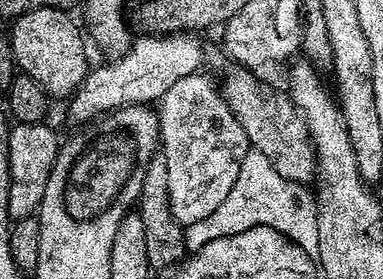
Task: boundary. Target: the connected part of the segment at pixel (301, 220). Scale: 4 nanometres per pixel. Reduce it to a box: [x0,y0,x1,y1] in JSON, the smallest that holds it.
[183,150,318,258]

